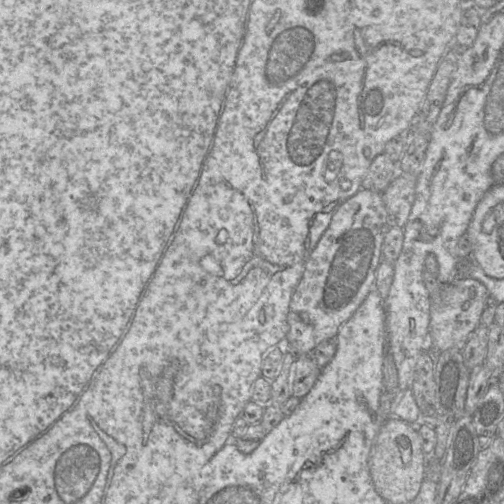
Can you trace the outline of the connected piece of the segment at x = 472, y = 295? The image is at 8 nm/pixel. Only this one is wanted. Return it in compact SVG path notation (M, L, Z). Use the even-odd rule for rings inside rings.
M456 277L442 284L430 300L428 346L432 353L463 349L472 332L481 324L481 317L490 294L486 286L470 277Z

